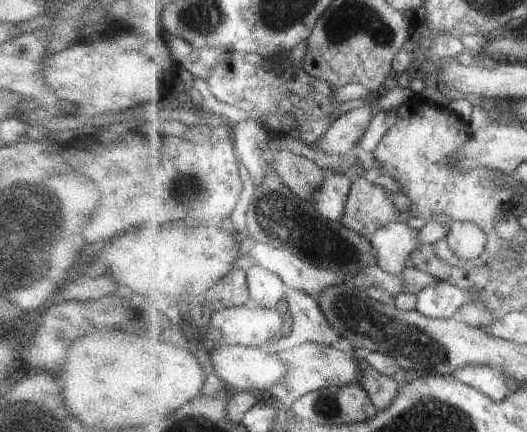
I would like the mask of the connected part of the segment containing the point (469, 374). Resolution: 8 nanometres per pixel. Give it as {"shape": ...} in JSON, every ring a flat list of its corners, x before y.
{"shape":[[469,364,454,371,452,376,457,381,473,387,473,389,488,395,495,401,505,399,509,393,507,374,493,366]]}

